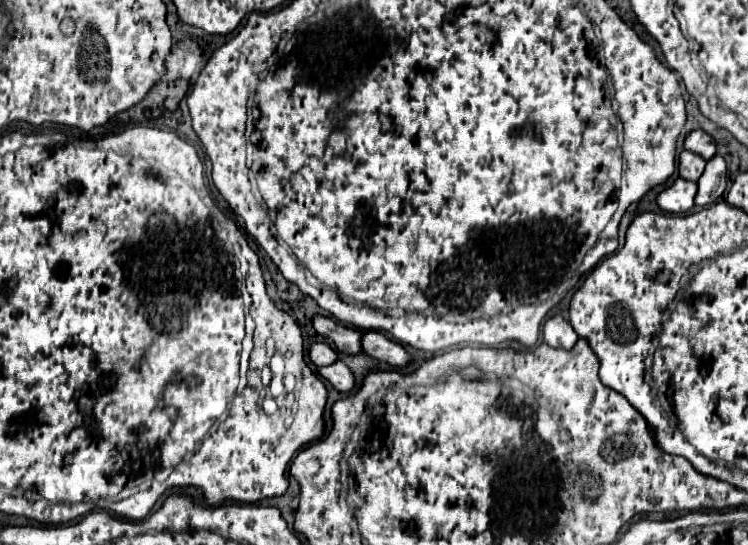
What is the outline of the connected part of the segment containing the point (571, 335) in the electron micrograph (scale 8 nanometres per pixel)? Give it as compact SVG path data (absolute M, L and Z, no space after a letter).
M554 316L544 324L544 342L552 348L570 350L578 342L578 334L568 320L564 320L562 316Z

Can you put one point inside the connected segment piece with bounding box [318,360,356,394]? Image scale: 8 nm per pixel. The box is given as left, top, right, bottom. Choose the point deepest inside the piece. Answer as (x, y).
(339, 375)

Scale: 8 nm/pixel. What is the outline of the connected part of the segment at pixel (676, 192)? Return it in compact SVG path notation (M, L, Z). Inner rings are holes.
M678 178L670 188L666 188L658 196L658 206L664 212L670 214L682 214L688 212L694 206L694 196L696 196L696 182L688 182L684 178Z

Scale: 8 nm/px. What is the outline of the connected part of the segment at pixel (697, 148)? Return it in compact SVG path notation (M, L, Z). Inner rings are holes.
M694 130L686 136L684 142L686 150L692 150L694 154L700 154L704 160L710 160L712 156L716 156L716 144L712 140L710 134L706 134L704 130Z

